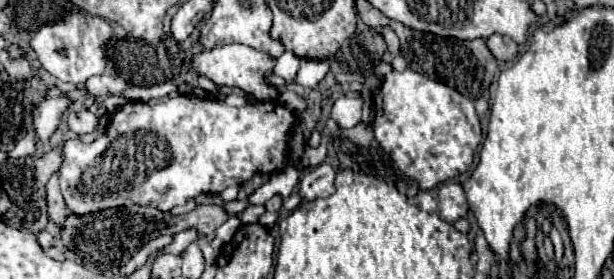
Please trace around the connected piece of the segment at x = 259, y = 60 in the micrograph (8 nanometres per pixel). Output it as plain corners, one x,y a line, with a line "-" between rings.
228,44
228,46
204,50
202,54
192,58
192,66
194,66
196,74
210,78
218,86
240,88
256,102
278,102
278,98
280,98
278,88
274,84
266,82
266,76
270,76
274,72
274,64
276,64
276,58
266,56
266,52
258,52
244,44

